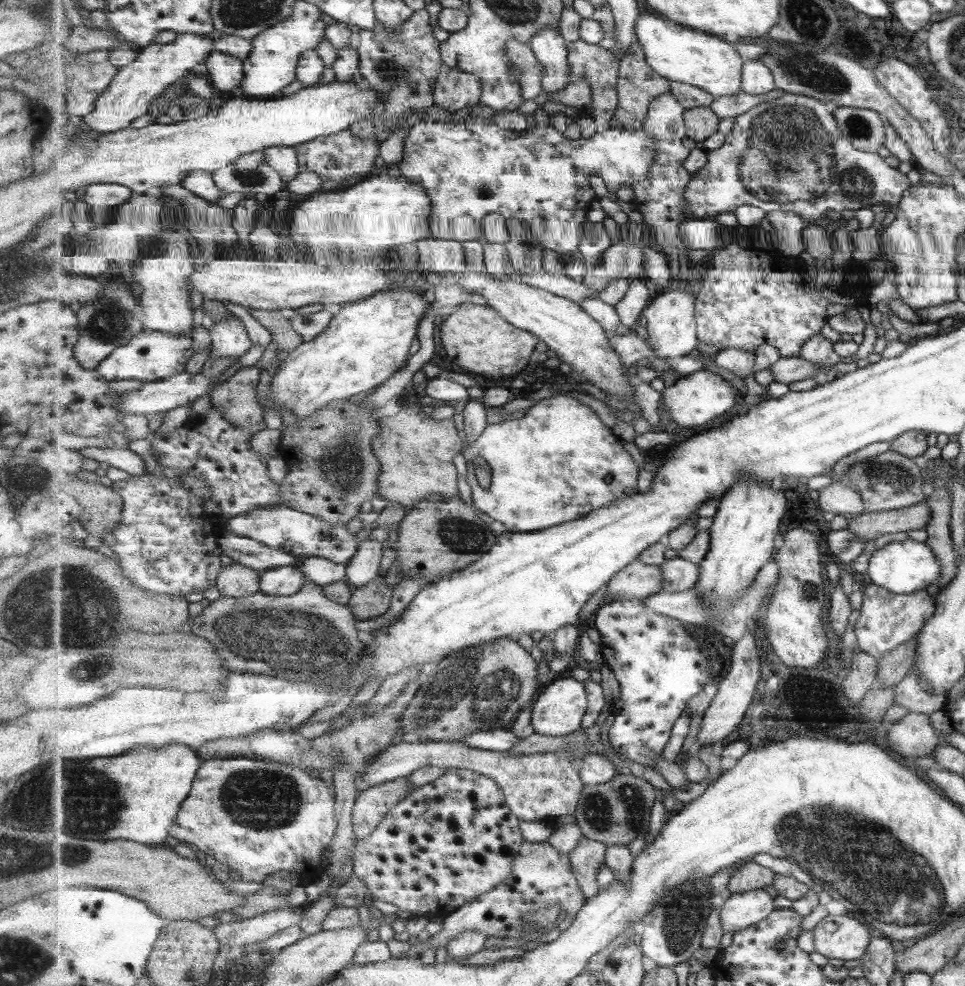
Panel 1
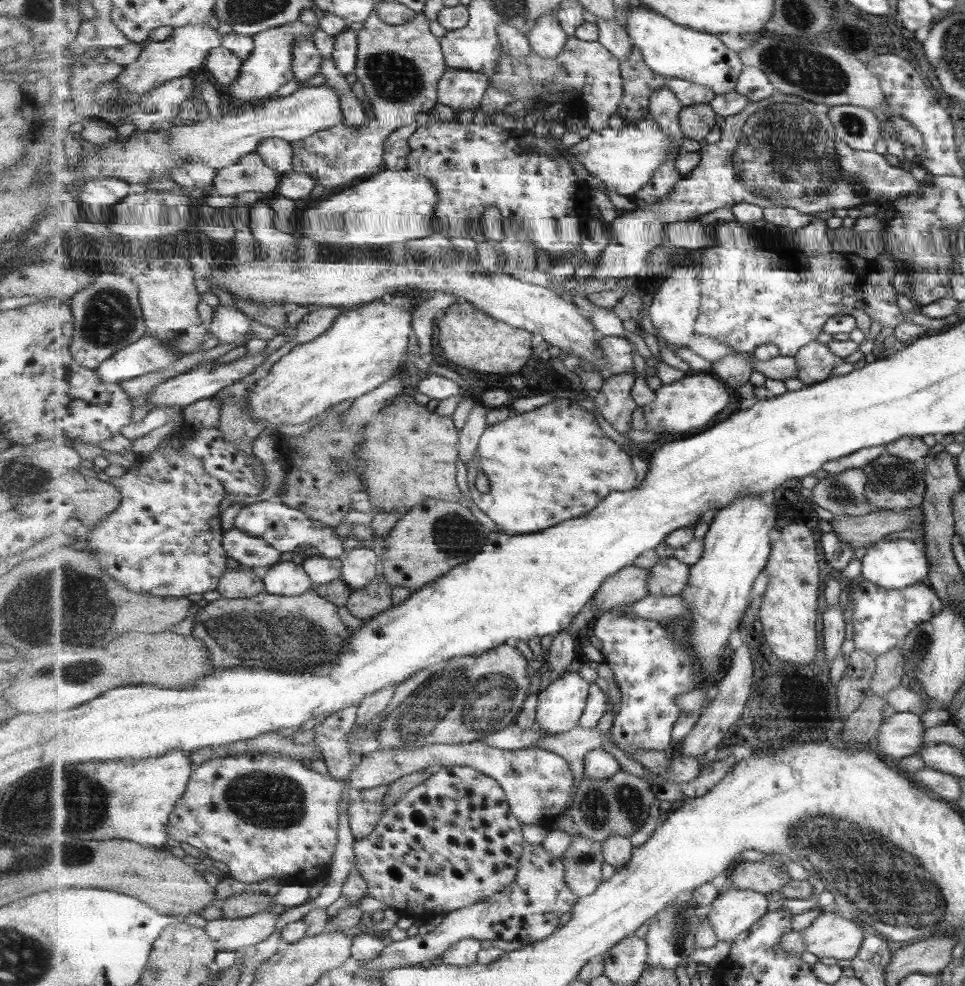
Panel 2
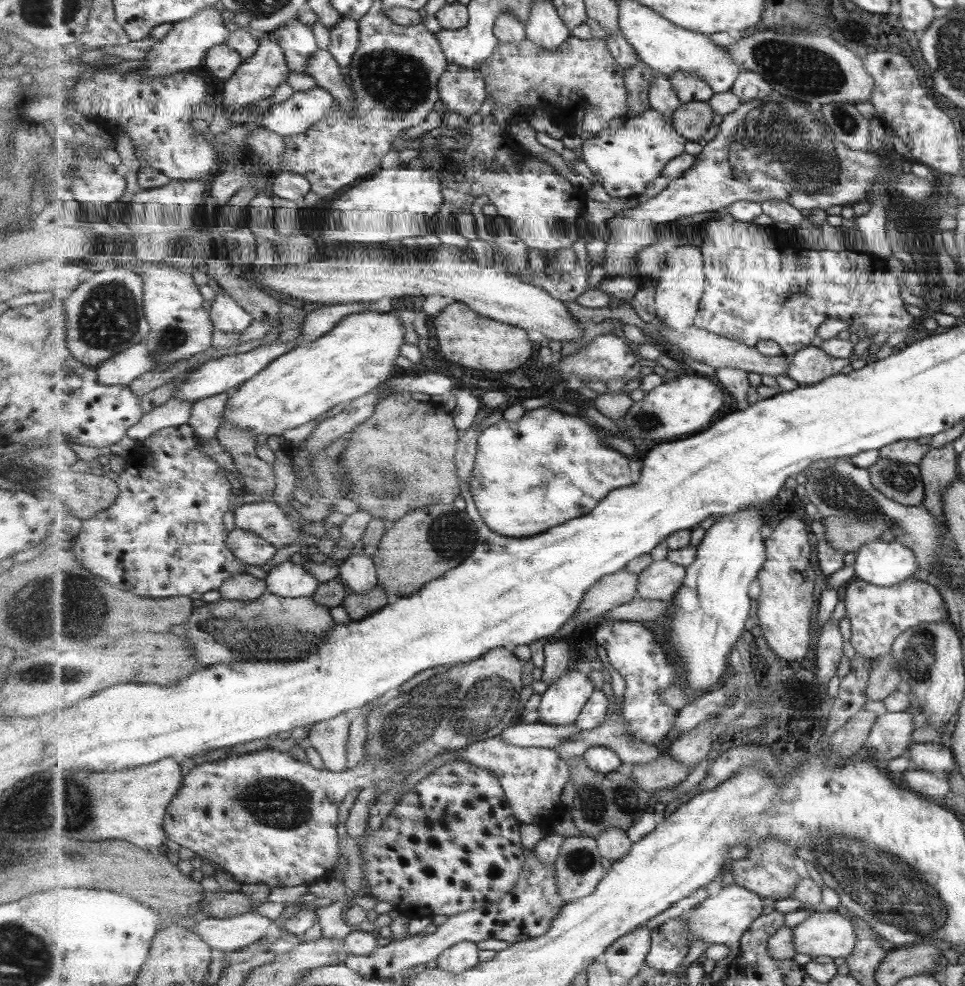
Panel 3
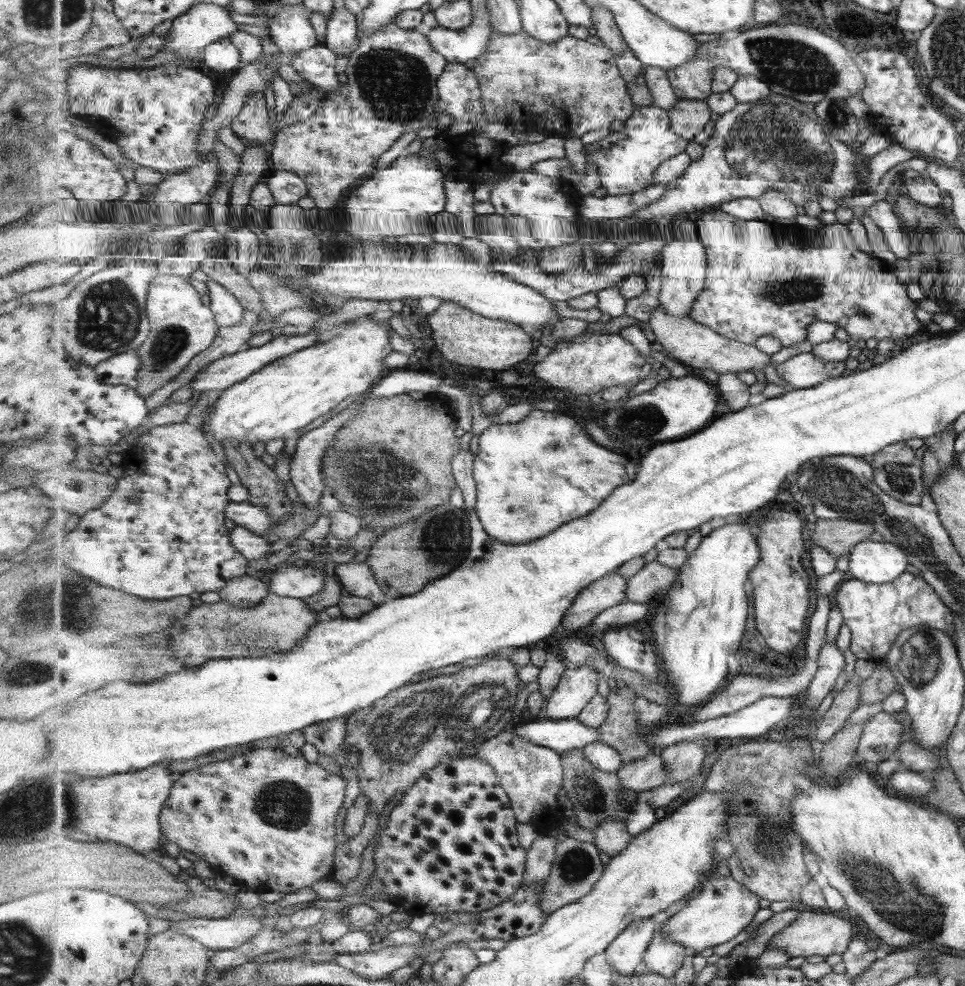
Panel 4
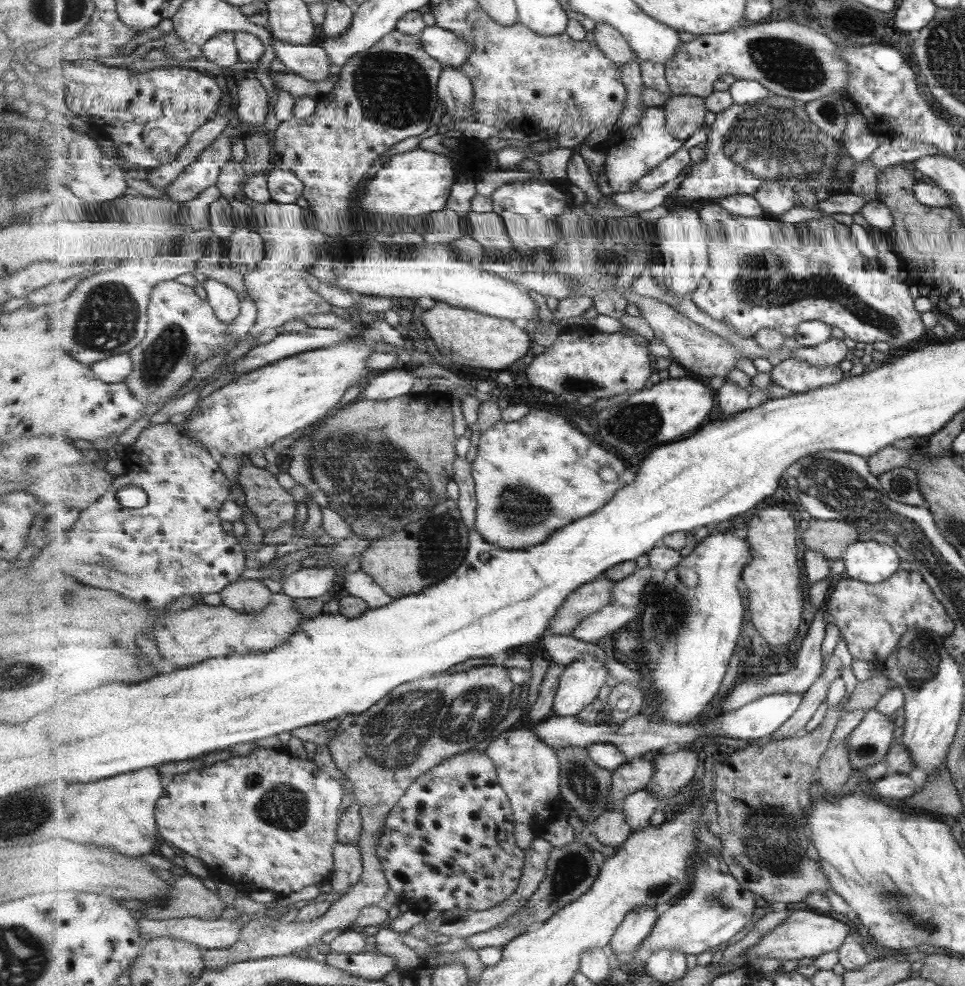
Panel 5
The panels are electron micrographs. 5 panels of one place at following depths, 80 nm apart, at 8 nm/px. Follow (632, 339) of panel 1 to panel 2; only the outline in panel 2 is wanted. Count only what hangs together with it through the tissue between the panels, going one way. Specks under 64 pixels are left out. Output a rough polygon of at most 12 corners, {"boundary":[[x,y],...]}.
{"boundary":[[620,337],[599,341],[605,354],[594,370],[610,376],[635,372],[633,344]]}

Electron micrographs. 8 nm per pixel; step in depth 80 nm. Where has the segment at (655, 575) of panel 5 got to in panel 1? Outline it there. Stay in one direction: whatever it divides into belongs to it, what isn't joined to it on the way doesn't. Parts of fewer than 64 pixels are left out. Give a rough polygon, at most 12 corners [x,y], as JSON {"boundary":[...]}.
{"boundary":[[679,556],[660,565],[664,590],[683,592],[699,580],[700,566]]}

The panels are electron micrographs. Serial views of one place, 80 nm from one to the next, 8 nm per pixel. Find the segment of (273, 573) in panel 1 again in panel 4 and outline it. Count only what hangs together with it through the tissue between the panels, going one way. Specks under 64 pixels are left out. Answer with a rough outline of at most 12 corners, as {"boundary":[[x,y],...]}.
{"boundary":[[291,564],[270,579],[271,593],[306,599],[326,589],[314,564]]}

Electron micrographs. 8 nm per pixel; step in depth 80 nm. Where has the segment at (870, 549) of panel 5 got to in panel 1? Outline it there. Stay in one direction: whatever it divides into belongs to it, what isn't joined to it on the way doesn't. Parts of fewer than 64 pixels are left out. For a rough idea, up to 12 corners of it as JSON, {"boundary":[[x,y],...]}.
{"boundary":[[908,538],[874,550],[871,583],[895,594],[939,580],[927,543]]}

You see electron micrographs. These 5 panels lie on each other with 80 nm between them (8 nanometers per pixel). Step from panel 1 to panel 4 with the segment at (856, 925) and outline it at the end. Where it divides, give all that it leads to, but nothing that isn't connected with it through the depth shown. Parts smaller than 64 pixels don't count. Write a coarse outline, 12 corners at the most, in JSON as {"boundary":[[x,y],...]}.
{"boundary":[[819,910],[799,913],[769,943],[791,958],[841,955],[849,921]]}

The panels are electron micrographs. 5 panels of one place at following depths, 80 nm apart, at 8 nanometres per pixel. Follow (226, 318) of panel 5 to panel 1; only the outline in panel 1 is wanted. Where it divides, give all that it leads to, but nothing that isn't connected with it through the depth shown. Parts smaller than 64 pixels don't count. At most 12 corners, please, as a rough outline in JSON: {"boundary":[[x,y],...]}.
{"boundary":[[225,317],[211,326],[211,358],[235,363],[253,346],[246,324]]}

